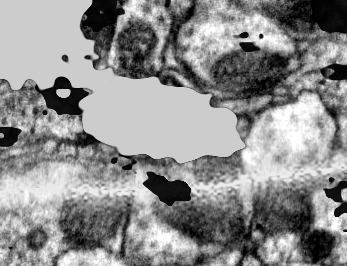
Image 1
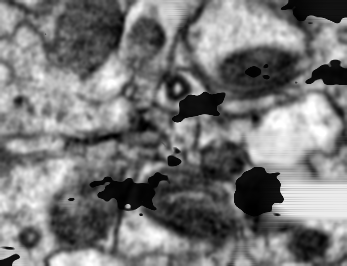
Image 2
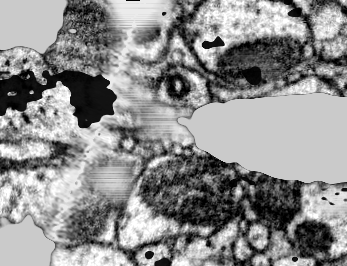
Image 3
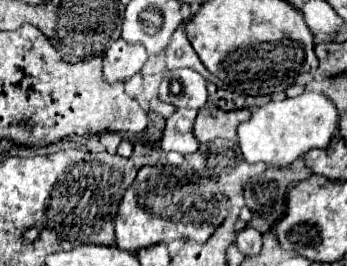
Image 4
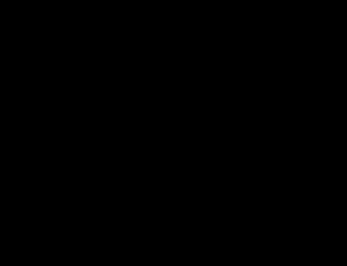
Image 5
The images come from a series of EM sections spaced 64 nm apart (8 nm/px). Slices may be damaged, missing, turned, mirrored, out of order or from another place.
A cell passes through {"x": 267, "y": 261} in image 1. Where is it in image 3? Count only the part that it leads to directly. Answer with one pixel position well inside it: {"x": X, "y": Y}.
{"x": 258, "y": 236}

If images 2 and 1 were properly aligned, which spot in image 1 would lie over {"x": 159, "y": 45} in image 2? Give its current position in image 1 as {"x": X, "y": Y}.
{"x": 151, "y": 45}

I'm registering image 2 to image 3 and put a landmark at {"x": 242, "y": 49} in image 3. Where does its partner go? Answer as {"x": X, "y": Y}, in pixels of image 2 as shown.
{"x": 243, "y": 54}

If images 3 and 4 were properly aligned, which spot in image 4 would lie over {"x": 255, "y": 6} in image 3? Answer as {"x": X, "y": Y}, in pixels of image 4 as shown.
{"x": 256, "y": 10}

